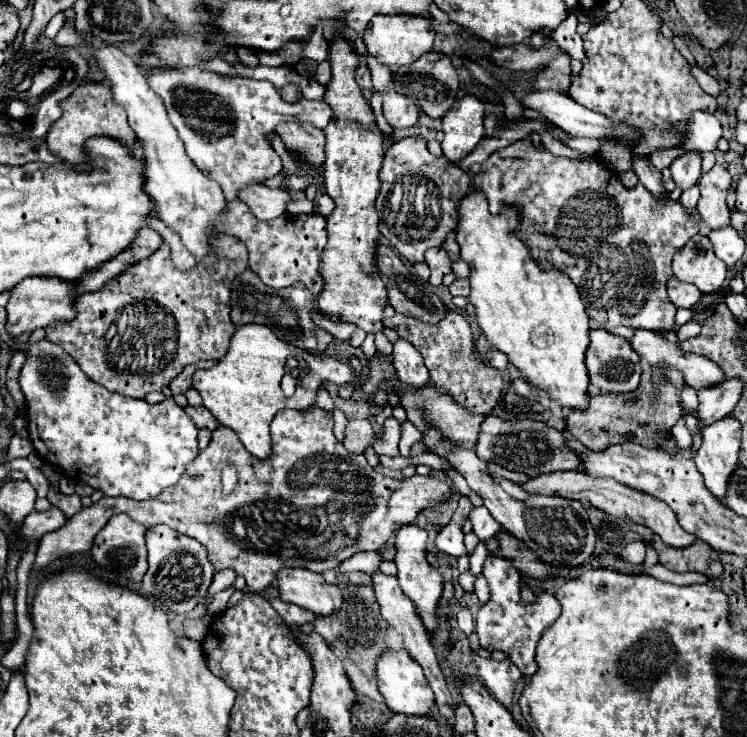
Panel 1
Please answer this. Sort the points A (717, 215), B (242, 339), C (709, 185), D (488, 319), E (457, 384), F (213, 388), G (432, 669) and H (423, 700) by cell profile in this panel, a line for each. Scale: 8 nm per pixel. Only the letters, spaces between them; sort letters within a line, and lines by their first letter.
A C
B F
D
E
G
H

